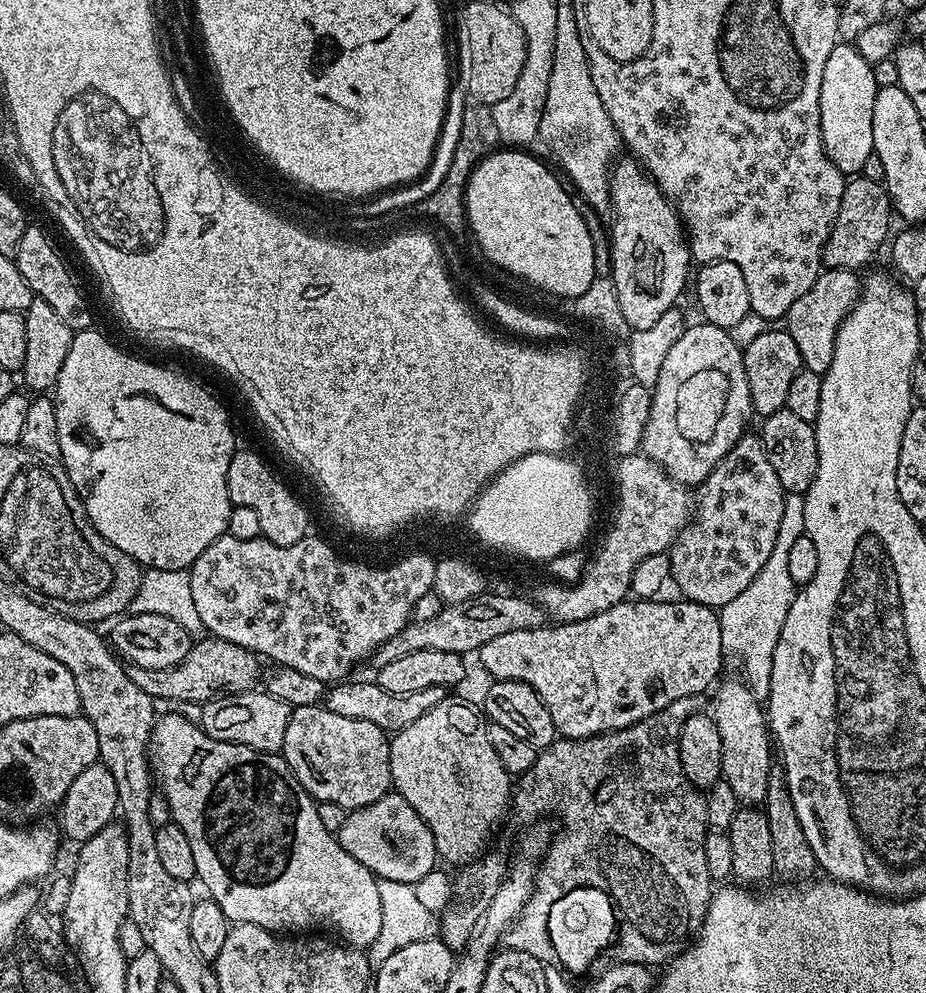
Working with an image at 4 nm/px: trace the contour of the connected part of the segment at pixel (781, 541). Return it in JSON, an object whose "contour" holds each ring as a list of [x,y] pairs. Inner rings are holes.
{"contour":[[[789,492],[782,506],[782,526],[778,526],[778,538],[774,542],[774,550],[770,550],[770,558],[766,558],[766,566],[758,570],[754,582],[750,582],[750,586],[746,586],[738,598],[726,602],[726,606],[718,609],[724,651],[729,657],[737,656],[740,659],[744,683],[760,698],[768,695],[770,670],[774,666],[774,646],[778,646],[782,622],[786,622],[786,614],[790,614],[790,606],[798,591],[798,586],[790,578],[790,546],[794,538],[803,535],[804,497],[799,492]]]}

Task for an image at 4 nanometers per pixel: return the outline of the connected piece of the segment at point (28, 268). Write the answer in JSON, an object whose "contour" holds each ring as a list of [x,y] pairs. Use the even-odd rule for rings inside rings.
{"contour":[[[29,226],[22,234],[22,242],[18,242],[16,255],[14,257],[18,266],[18,274],[26,278],[26,286],[30,286],[33,297],[42,302],[47,302],[54,309],[54,314],[70,326],[73,333],[84,332],[87,328],[93,327],[92,308],[84,297],[82,289],[76,285],[72,272],[68,269],[66,261],[60,257],[58,249],[52,245],[52,240],[36,226]]]}

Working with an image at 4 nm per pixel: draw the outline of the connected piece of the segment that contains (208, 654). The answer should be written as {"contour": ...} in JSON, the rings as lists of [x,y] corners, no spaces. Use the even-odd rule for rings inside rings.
{"contour":[[[215,638],[197,639],[192,649],[178,662],[178,666],[170,666],[166,670],[146,670],[137,664],[128,664],[128,677],[138,690],[146,690],[153,701],[160,700],[197,700],[203,702],[214,700],[221,694],[250,692],[261,683],[261,657],[248,648],[238,646],[234,642],[226,642]]]}

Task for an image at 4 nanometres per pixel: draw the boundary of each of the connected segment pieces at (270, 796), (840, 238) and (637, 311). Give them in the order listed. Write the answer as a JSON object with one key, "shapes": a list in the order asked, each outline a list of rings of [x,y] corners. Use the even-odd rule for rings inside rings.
{"shapes":[[[[161,715],[152,725],[152,738],[150,741],[150,764],[154,769],[158,788],[169,802],[169,810],[172,812],[172,820],[186,834],[194,853],[194,866],[196,867],[196,880],[204,883],[207,895],[218,906],[222,906],[222,914],[232,924],[253,924],[262,926],[266,930],[277,934],[304,934],[309,930],[328,930],[333,928],[340,932],[339,939],[343,943],[361,950],[367,949],[369,944],[375,941],[382,923],[382,907],[378,894],[377,878],[366,866],[356,861],[340,845],[337,837],[322,826],[316,809],[317,801],[309,796],[308,791],[298,782],[298,778],[288,769],[288,763],[283,755],[274,752],[259,752],[250,750],[250,746],[231,744],[230,742],[218,742],[210,738],[204,729],[183,720],[180,716]]],[[[859,174],[853,175],[851,179],[845,183],[842,190],[842,206],[838,206],[838,218],[834,218],[832,229],[828,235],[828,241],[824,244],[824,258],[822,261],[824,268],[841,268],[842,270],[850,270],[856,272],[860,268],[867,269],[872,259],[880,252],[880,247],[885,247],[886,241],[889,239],[890,231],[888,227],[894,221],[894,209],[892,200],[888,196],[888,190],[883,184],[878,182],[870,182],[870,178]]],[[[621,159],[611,169],[612,242],[611,280],[617,292],[622,315],[632,330],[658,322],[666,310],[677,307],[684,283],[689,283],[690,249],[686,229],[676,209],[660,193],[656,181],[635,159]]]]}

